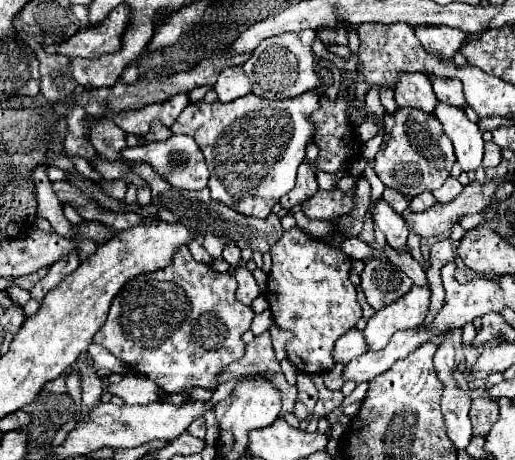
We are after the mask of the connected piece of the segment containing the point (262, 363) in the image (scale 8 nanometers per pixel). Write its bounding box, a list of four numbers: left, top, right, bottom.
[219,331,297,417]

